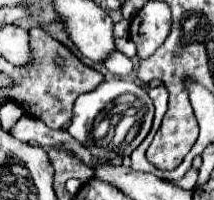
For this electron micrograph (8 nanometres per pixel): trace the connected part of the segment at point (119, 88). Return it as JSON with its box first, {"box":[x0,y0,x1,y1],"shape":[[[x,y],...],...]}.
{"box":[68,78,144,152],"shape":[[[116,78],[110,82],[102,82],[102,86],[98,86],[96,90],[78,96],[74,102],[74,114],[72,114],[72,120],[68,126],[68,134],[92,152],[92,144],[88,142],[88,136],[90,136],[94,118],[104,110],[104,106],[108,102],[112,102],[114,98],[118,98],[122,94],[134,94],[136,98],[140,98],[144,94],[144,88],[136,82],[132,82],[130,78],[128,80]]]}

